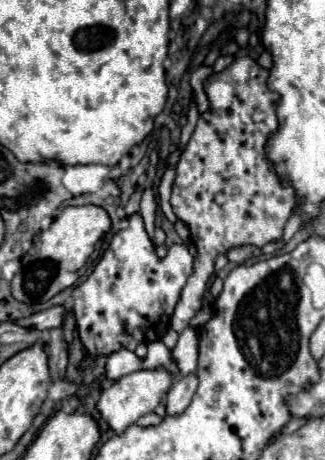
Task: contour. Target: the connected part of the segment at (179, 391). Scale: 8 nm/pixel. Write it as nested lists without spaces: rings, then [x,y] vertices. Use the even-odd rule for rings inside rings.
[[[189,374],[189,376],[181,376],[181,378],[169,388],[167,400],[165,400],[165,404],[167,404],[167,414],[169,414],[169,416],[181,414],[181,412],[189,406],[191,398],[193,398],[193,394],[195,394],[195,390],[197,390],[197,384],[199,384],[197,374]]]

